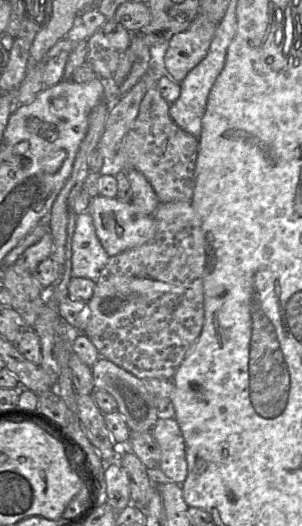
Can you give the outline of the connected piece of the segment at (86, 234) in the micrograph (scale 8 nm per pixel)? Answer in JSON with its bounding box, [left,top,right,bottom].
[71,211,110,283]

